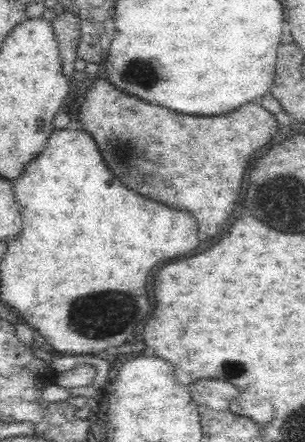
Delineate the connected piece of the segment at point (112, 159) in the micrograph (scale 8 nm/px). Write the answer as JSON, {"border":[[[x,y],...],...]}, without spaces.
{"border":[[[100,76],[89,81],[78,121],[80,129],[95,138],[105,163],[127,187],[169,207],[191,211],[199,221],[199,235],[205,237],[215,237],[221,231],[235,207],[251,155],[277,131],[273,114],[255,103],[241,105],[227,115],[189,117],[127,95]]]}

